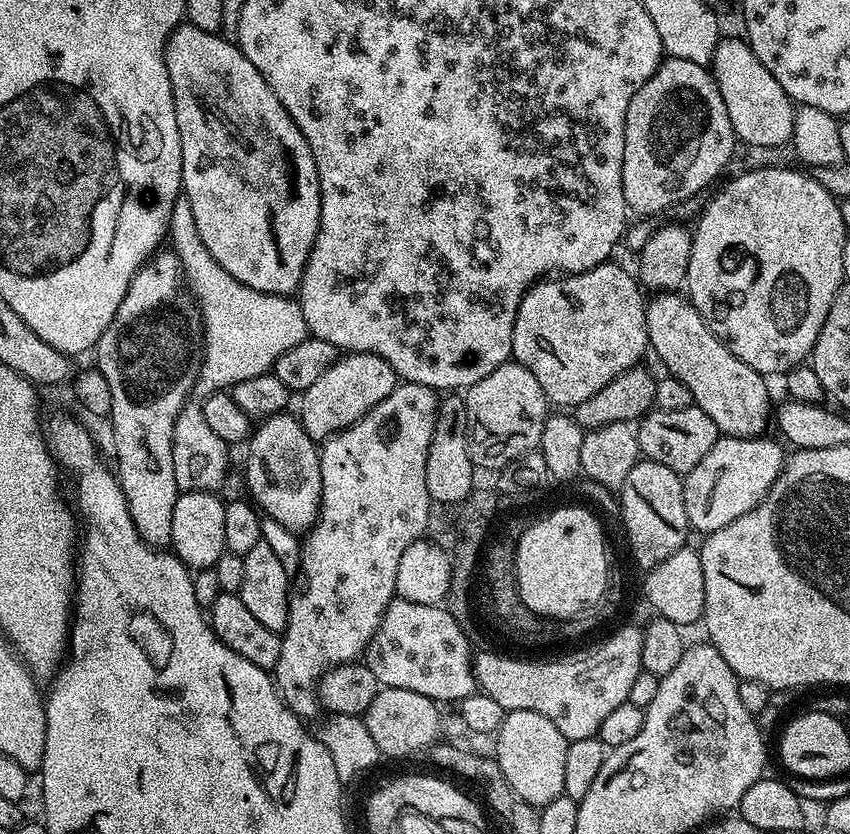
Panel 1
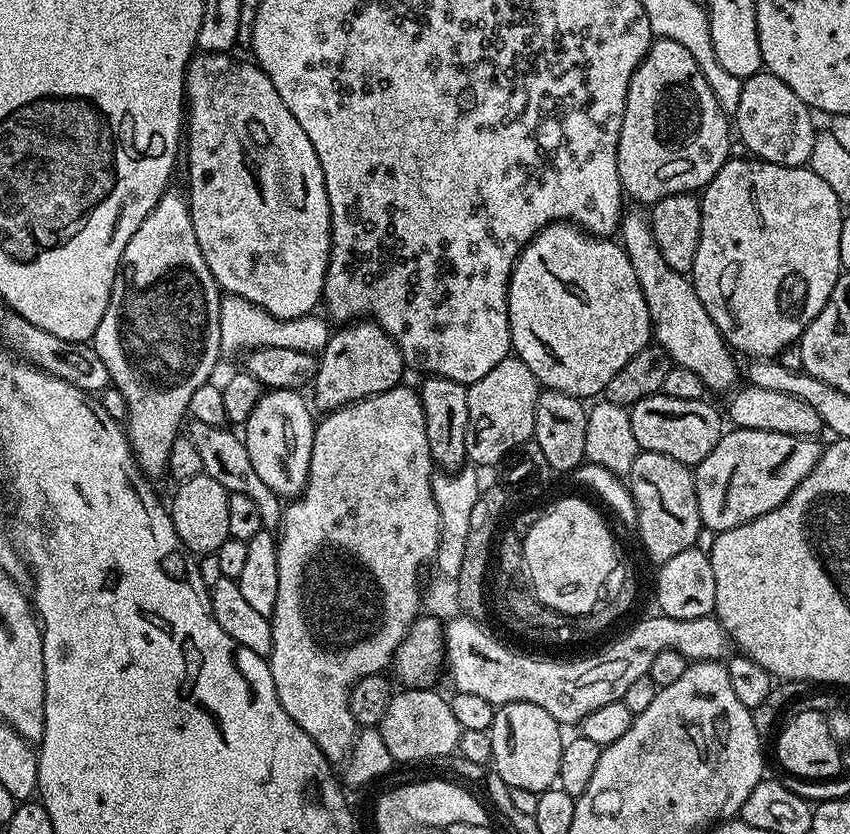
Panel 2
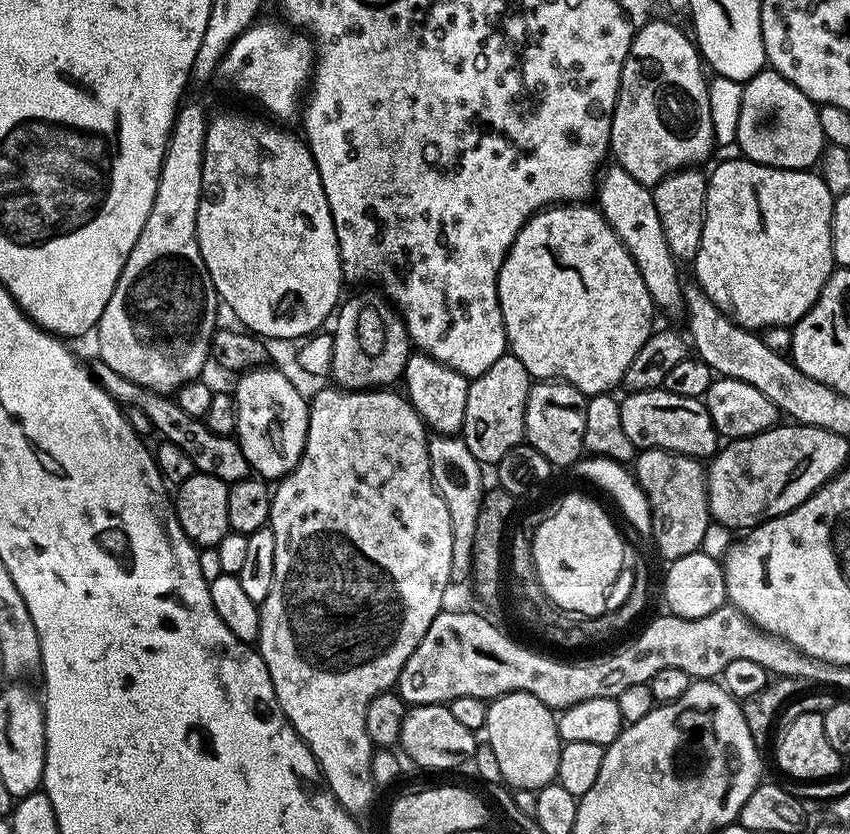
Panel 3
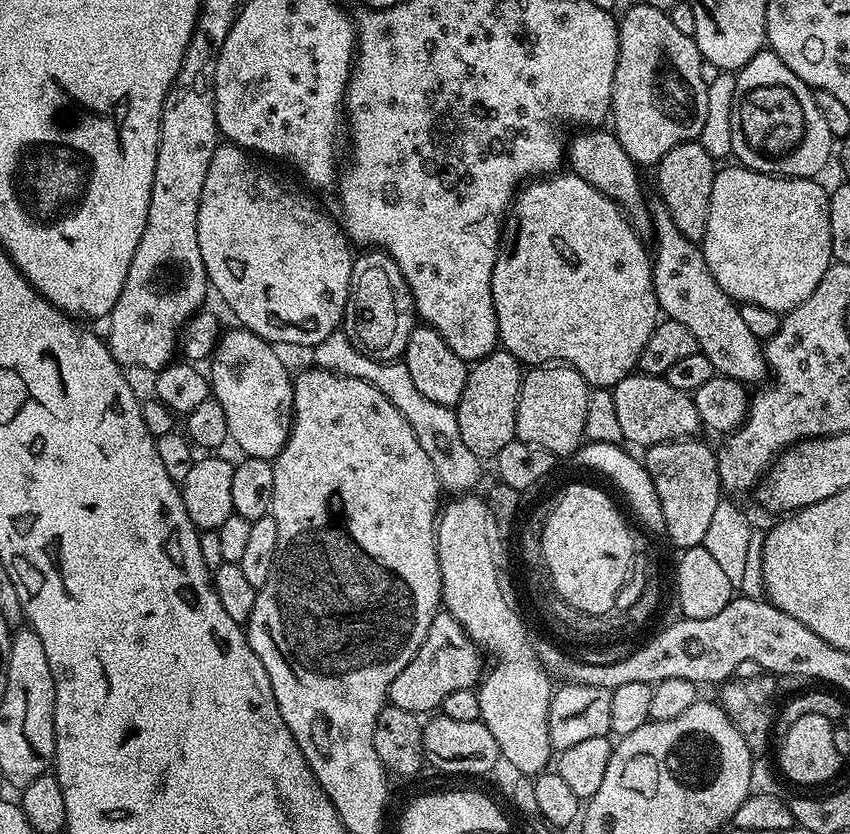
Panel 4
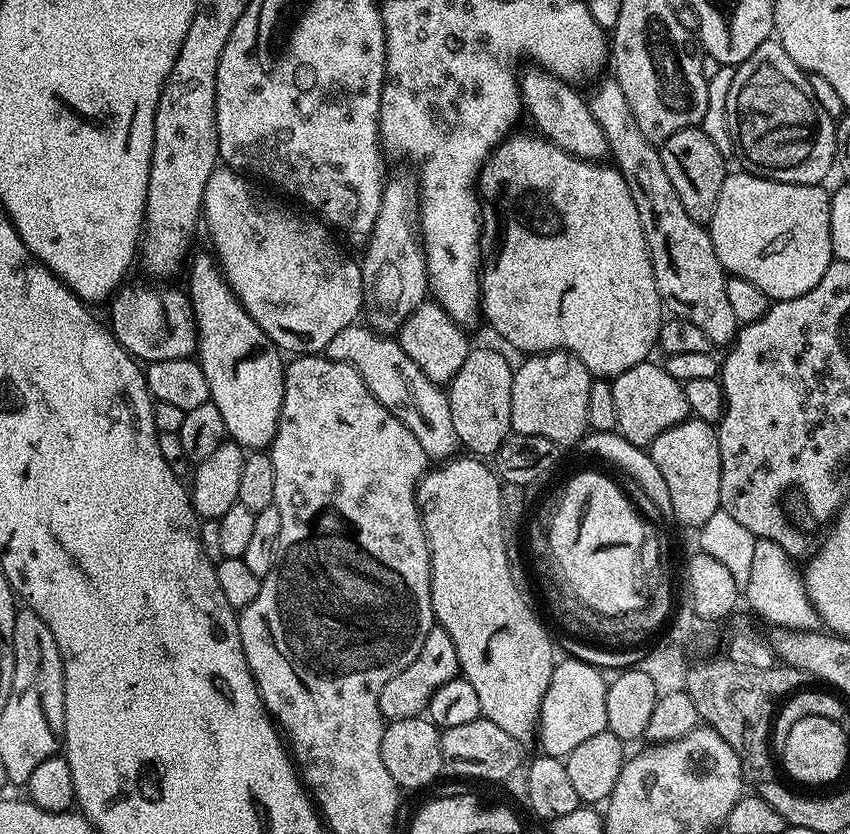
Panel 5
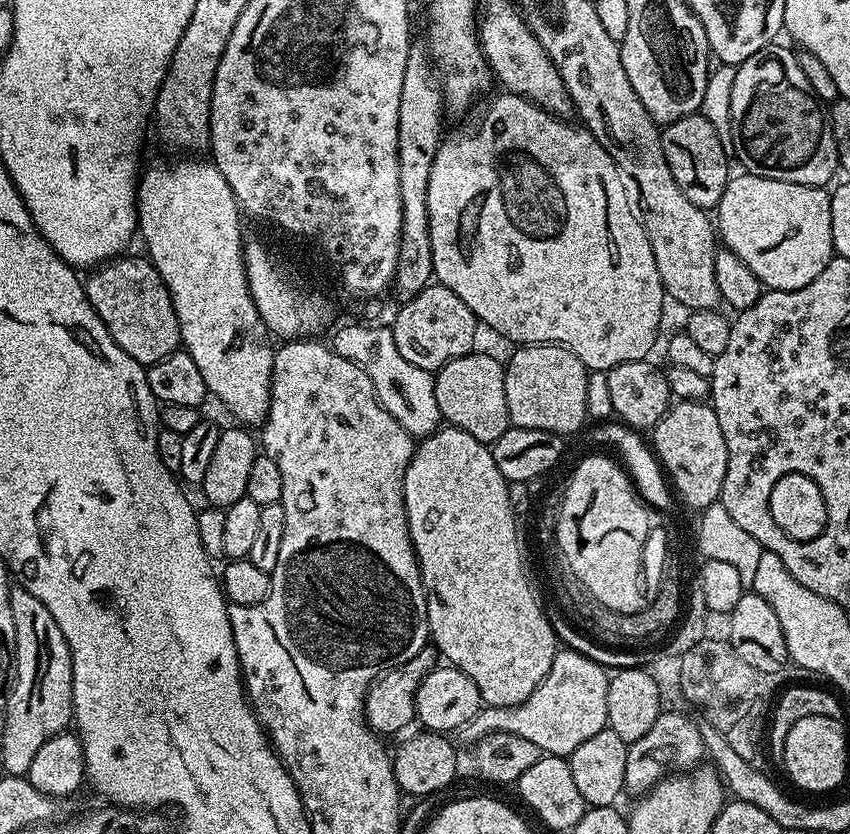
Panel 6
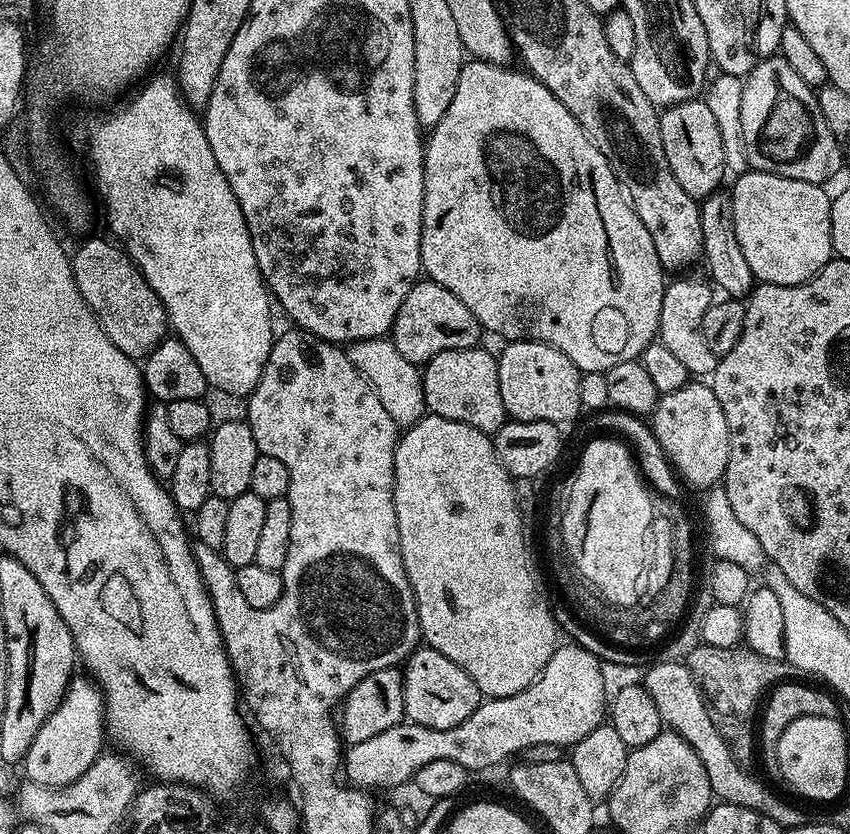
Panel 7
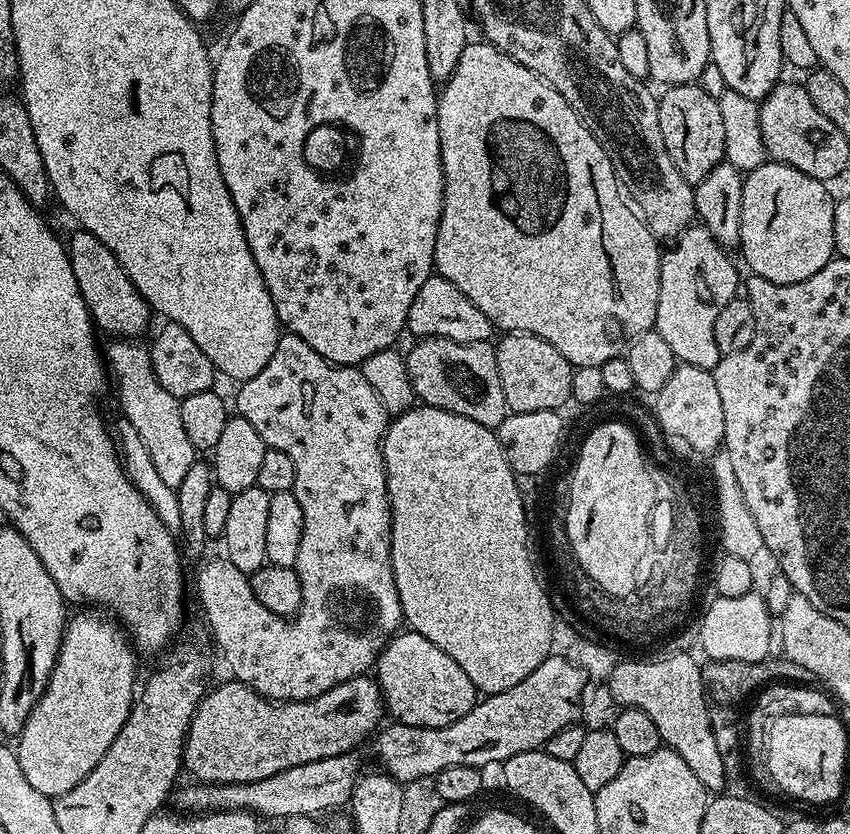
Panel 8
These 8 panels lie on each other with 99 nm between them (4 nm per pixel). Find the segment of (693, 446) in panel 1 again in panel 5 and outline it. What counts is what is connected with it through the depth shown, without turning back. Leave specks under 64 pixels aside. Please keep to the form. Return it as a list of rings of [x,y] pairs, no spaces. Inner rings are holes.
[[[645,362],[638,366],[630,366],[612,381],[614,390],[614,406],[618,410],[618,426],[616,432],[624,436],[626,441],[638,448],[647,449],[662,434],[662,430],[670,430],[670,426],[681,424],[689,419],[688,403],[684,393],[684,385],[678,383],[659,363]]]

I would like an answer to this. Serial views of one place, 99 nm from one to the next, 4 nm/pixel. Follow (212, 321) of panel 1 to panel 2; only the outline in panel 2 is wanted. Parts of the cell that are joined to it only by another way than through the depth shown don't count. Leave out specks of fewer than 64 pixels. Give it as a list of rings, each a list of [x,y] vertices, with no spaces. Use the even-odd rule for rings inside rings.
[[[225,295],[220,302],[220,347],[225,353],[247,354],[256,348],[286,346],[290,350],[319,354],[324,351],[330,335],[330,327],[328,328],[327,323],[329,324],[329,321],[320,314],[293,320],[279,320],[266,310],[246,302],[246,298]]]

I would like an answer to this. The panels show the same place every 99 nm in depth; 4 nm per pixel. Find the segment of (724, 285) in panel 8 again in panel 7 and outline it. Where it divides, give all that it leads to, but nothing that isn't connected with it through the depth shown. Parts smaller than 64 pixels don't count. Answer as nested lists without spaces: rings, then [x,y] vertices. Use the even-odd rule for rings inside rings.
[[[688,274],[677,275],[680,276],[677,280],[669,279],[664,285],[658,340],[666,346],[666,350],[671,350],[682,361],[682,366],[686,366],[689,377],[708,378],[716,368],[718,358],[714,350],[706,346],[706,338],[702,338],[702,314],[706,307],[705,302],[713,299],[714,288],[707,279],[695,280],[692,276],[684,275]]]

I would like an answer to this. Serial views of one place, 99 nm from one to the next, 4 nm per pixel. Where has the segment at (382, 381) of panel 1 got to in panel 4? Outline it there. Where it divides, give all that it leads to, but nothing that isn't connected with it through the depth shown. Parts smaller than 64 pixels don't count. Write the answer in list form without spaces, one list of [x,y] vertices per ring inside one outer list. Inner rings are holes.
[[[379,250],[361,253],[352,261],[352,289],[348,292],[342,331],[359,352],[365,352],[375,360],[395,360],[403,357],[406,342],[410,342],[410,334],[418,326],[416,303],[392,256]]]

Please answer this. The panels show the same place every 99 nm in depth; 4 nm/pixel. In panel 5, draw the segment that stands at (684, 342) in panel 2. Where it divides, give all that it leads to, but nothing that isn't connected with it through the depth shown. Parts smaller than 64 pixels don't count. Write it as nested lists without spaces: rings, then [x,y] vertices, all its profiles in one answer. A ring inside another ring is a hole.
[[[539,66],[529,67],[529,72],[519,77],[520,103],[523,111],[532,115],[536,123],[535,131],[556,144],[562,150],[574,154],[582,160],[600,162],[609,155],[608,143],[598,122],[592,113],[592,105],[575,92],[573,85],[561,80],[552,72],[545,72]]]

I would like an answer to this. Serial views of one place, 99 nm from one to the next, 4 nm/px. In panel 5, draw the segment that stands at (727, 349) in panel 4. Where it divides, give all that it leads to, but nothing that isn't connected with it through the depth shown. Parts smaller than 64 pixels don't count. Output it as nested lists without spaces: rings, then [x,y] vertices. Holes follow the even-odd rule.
[[[608,78],[608,80],[602,81],[597,86],[596,93],[590,96],[590,103],[594,118],[598,122],[598,126],[602,126],[606,136],[611,159],[616,159],[613,160],[614,167],[622,174],[622,178],[630,190],[630,198],[634,198],[634,206],[638,209],[638,218],[642,218],[642,230],[646,234],[648,253],[652,259],[652,269],[661,305],[667,311],[669,308],[672,311],[669,313],[673,317],[694,322],[694,326],[698,326],[706,334],[706,338],[712,345],[731,345],[736,338],[738,323],[734,314],[731,313],[729,299],[726,298],[726,273],[714,254],[711,231],[705,225],[694,222],[694,218],[690,218],[686,214],[682,202],[678,202],[678,194],[674,190],[674,186],[670,186],[666,166],[662,166],[659,147],[653,141],[647,140],[642,134],[642,130],[638,130],[638,122],[634,122],[634,114],[630,114],[630,106],[616,79]]]

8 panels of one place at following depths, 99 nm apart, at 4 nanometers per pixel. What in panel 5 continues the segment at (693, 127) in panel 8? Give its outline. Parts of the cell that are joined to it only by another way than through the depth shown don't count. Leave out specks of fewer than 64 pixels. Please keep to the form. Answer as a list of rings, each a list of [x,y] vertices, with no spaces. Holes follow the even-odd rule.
[[[703,127],[678,130],[678,134],[670,134],[659,145],[662,166],[666,166],[666,174],[670,178],[670,186],[678,194],[678,202],[694,222],[705,226],[711,225],[714,206],[718,206],[718,194],[722,190],[722,182],[726,175],[726,157],[718,154],[718,146],[706,138]]]

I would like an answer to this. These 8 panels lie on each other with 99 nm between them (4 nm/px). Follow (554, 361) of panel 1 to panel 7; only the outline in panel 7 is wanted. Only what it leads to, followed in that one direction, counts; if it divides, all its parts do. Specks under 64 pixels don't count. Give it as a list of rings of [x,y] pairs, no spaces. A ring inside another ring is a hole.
[[[475,58],[469,59],[465,63],[464,69],[458,74],[458,90],[454,90],[454,99],[450,101],[446,114],[442,114],[440,121],[430,129],[430,135],[427,137],[424,146],[424,214],[422,242],[420,243],[420,267],[427,279],[432,280],[438,286],[446,286],[446,290],[450,290],[450,294],[454,294],[454,298],[460,299],[468,307],[470,314],[474,314],[474,318],[478,318],[481,329],[485,333],[493,332],[496,336],[505,336],[503,339],[508,342],[537,340],[540,344],[549,344],[558,350],[562,350],[562,354],[566,354],[566,358],[570,358],[570,362],[574,362],[574,366],[580,369],[581,373],[605,373],[608,369],[618,366],[618,362],[630,362],[637,359],[644,353],[646,346],[657,339],[660,331],[662,302],[664,301],[666,269],[660,264],[658,250],[654,250],[654,238],[650,238],[650,230],[646,230],[646,226],[642,226],[638,214],[634,214],[634,210],[628,205],[627,195],[621,188],[619,180],[616,179],[610,162],[602,154],[602,150],[598,150],[596,143],[588,137],[582,130],[580,123],[574,118],[574,114],[570,114],[570,110],[566,110],[566,106],[562,106],[562,102],[558,102],[558,98],[554,98],[554,94],[550,94],[550,90],[546,90],[546,86],[542,86],[542,82],[538,82],[535,78],[529,76],[527,71],[519,71],[515,72],[512,66],[491,64]]]

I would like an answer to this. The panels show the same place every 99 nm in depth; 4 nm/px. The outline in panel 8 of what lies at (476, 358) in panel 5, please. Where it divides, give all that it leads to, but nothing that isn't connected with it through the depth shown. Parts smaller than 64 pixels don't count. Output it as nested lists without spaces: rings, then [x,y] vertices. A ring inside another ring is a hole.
[[[437,336],[420,338],[415,343],[406,352],[406,359],[417,401],[430,408],[470,418],[487,428],[499,429],[510,409],[502,394],[502,378],[498,374],[495,347],[486,340],[463,344]]]

